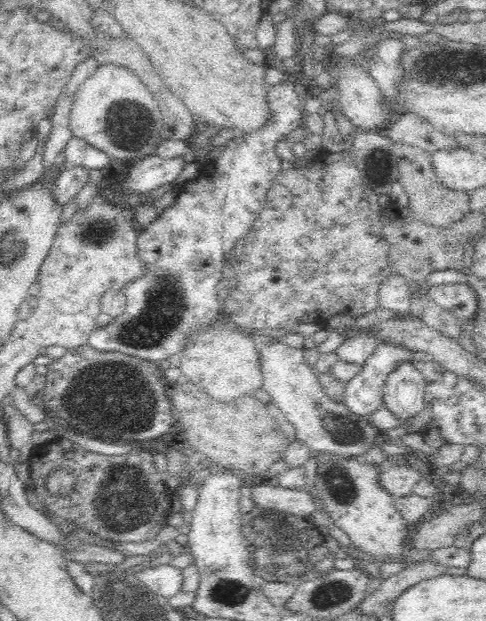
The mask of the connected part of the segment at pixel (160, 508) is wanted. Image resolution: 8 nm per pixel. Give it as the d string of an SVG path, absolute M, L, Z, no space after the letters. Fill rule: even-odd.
M55 438L47 444L45 448L39 448L33 457L29 458L30 479L33 483L36 496L45 504L51 512L61 520L73 523L83 531L88 531L93 535L112 541L113 543L140 543L153 540L161 530L162 522L169 519L174 511L170 499L170 490L163 480L163 472L158 471L153 464L153 458L149 454L139 454L139 452L129 452L124 455L103 455L87 451L79 445L73 444L64 438ZM73 450L75 456L69 459L65 457L65 452ZM57 468L68 468L75 475L73 488L62 495L53 495L47 489L47 476L57 470Z

